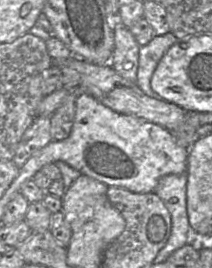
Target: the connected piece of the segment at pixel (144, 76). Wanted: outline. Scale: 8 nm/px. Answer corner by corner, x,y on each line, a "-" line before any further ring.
171,33
155,36
147,45
140,46
135,84
149,97
160,99
151,89
151,77
166,52
179,40

